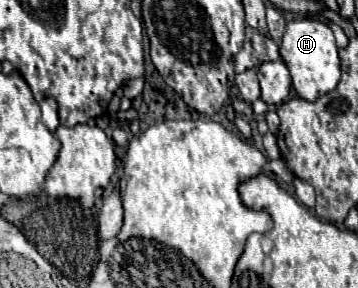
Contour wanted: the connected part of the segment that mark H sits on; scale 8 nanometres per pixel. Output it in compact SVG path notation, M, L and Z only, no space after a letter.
M293 19L287 23L287 29L281 39L281 59L291 71L293 87L297 95L305 101L315 101L321 95L327 95L333 91L339 83L341 69L339 69L339 57L337 57L337 45L333 31L315 19Z

